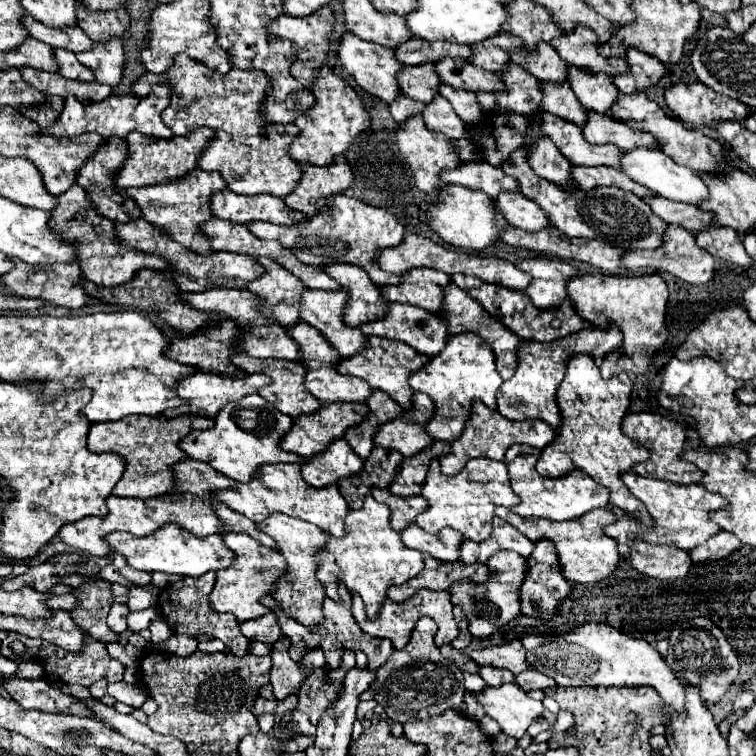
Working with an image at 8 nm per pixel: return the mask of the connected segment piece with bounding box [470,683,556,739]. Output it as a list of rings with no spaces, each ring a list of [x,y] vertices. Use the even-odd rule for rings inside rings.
[[[504,683],[500,687],[484,687],[480,693],[470,693],[484,709],[484,713],[494,719],[502,733],[520,739],[528,725],[536,717],[544,717],[546,721],[554,723],[556,715],[544,709],[542,701],[530,699],[522,687],[516,683]]]

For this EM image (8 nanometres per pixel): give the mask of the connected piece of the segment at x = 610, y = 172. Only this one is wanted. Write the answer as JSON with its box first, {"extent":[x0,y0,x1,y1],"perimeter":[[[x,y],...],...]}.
{"extent":[570,167,652,197],"perimeter":[[[572,167],[570,175],[572,175],[572,181],[580,189],[592,189],[592,187],[600,187],[600,185],[614,185],[618,189],[632,191],[640,197],[652,195],[652,191],[648,191],[646,187],[640,187],[638,183],[632,183],[632,179],[628,179],[620,169],[614,169],[614,167]]]}

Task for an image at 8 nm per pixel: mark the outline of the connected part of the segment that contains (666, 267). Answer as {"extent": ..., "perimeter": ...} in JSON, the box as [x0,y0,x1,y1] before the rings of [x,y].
{"extent":[622,225,714,285],"perimeter":[[[668,225],[664,229],[662,241],[664,243],[658,249],[630,249],[630,251],[624,251],[622,265],[628,271],[636,271],[636,269],[662,269],[662,271],[668,271],[668,273],[676,275],[678,279],[682,279],[686,283],[692,283],[692,285],[702,285],[702,283],[710,281],[712,271],[714,271],[714,259],[712,259],[712,255],[708,255],[708,251],[704,251],[704,249],[700,249],[696,245],[694,233],[686,231],[684,227]]]}

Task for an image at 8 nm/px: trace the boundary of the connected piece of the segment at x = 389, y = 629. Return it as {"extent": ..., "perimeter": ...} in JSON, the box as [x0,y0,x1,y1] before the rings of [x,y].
{"extent":[352,589,458,649],"perimeter":[[[420,589],[416,595],[412,595],[410,599],[402,601],[402,603],[394,603],[390,599],[386,599],[378,611],[376,617],[368,617],[364,613],[364,607],[362,607],[362,599],[360,595],[354,595],[352,593],[352,613],[354,613],[354,619],[356,623],[360,625],[360,629],[364,633],[370,633],[370,635],[376,635],[376,637],[388,637],[392,641],[392,645],[396,649],[402,649],[408,645],[410,641],[410,633],[412,633],[412,627],[416,625],[416,621],[422,617],[422,615],[428,615],[436,621],[438,625],[438,631],[436,631],[436,645],[446,645],[446,643],[452,643],[456,637],[458,637],[458,625],[452,617],[452,605],[450,605],[450,593],[446,591],[426,591],[426,589]]]}

